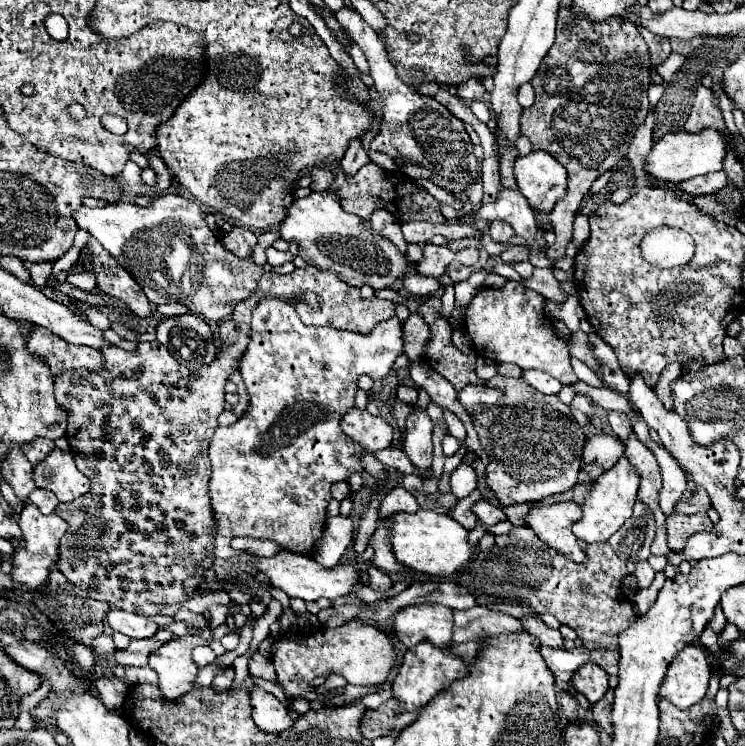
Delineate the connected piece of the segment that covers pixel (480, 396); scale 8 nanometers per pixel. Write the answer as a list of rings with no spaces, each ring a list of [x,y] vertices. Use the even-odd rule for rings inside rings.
[[[468,384],[458,392],[458,402],[464,406],[464,410],[470,416],[486,412],[488,408],[494,408],[498,400],[502,400],[502,392],[498,388],[490,388],[482,384]]]

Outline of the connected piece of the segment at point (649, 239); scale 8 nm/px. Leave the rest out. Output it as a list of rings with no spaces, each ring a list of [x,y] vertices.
[[[648,232],[640,242],[640,248],[642,256],[660,268],[682,266],[694,256],[694,248],[690,248],[690,236],[662,236]]]

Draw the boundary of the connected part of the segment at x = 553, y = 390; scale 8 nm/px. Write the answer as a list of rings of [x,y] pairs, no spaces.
[[[524,370],[522,378],[524,378],[532,388],[540,390],[542,394],[558,394],[560,388],[562,388],[562,384],[560,384],[556,378],[548,376],[548,374],[542,372],[542,370]]]

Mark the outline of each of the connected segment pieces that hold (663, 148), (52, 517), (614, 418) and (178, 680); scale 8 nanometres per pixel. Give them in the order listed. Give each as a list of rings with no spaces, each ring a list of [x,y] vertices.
[[[702,130],[698,134],[688,134],[688,132],[670,132],[664,134],[650,150],[650,154],[646,156],[646,164],[644,164],[644,172],[662,178],[662,180],[670,180],[670,182],[680,182],[680,180],[688,180],[694,176],[704,176],[708,172],[716,172],[722,170],[722,160],[726,156],[726,146],[724,146],[724,138],[720,132],[716,130]]]
[[[26,504],[24,510],[20,512],[20,528],[22,528],[22,536],[26,540],[26,544],[16,550],[14,558],[12,558],[12,582],[16,584],[16,592],[20,594],[22,588],[26,586],[28,590],[38,590],[38,586],[44,584],[44,580],[48,580],[48,570],[54,564],[56,556],[58,556],[58,542],[62,538],[62,534],[66,532],[68,524],[64,524],[64,520],[52,512],[52,514],[42,514],[34,504]]]
[[[608,412],[608,424],[610,424],[614,436],[620,438],[622,442],[628,440],[628,436],[632,434],[632,424],[626,418],[626,414],[622,414],[622,412]]]
[[[221,624],[212,630],[210,640],[204,640],[202,636],[180,636],[176,640],[170,640],[168,644],[162,644],[156,652],[150,656],[150,668],[156,670],[160,678],[160,690],[164,698],[176,700],[182,694],[190,692],[192,682],[198,674],[198,668],[192,660],[192,650],[196,646],[207,646],[211,640],[220,639],[229,633],[227,625]]]

